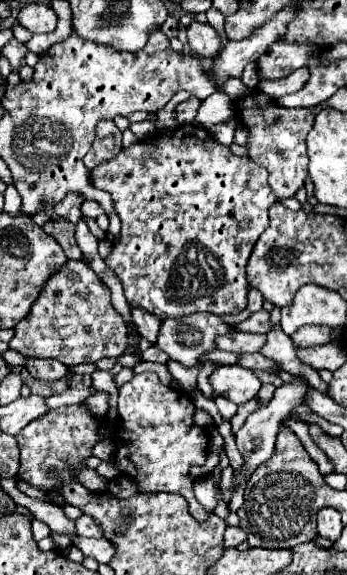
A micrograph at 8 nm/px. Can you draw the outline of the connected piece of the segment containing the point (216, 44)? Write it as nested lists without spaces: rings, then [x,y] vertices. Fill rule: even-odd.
[[[192,18],[190,27],[186,28],[188,45],[198,57],[212,57],[214,51],[220,51],[220,35],[210,27]]]

